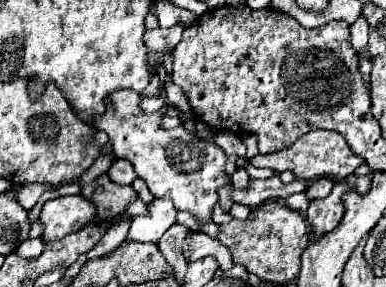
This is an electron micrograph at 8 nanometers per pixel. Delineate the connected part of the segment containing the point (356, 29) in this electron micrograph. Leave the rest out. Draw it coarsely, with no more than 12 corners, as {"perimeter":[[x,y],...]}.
{"perimeter":[[359,17],[351,27],[351,45],[357,53],[367,47],[367,21]]}

